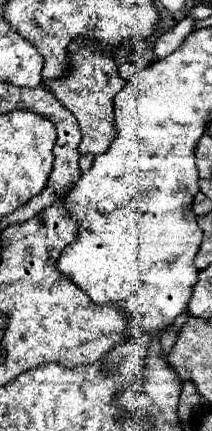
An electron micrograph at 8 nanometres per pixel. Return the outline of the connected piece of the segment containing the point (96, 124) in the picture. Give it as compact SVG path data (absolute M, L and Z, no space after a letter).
M77 47L71 51L71 71L63 75L57 81L49 81L51 93L75 115L79 129L81 129L81 145L79 153L91 153L101 155L109 149L109 145L115 139L115 117L113 117L113 97L117 91L123 89L125 81L117 73L117 63L99 51L93 51L91 47Z

